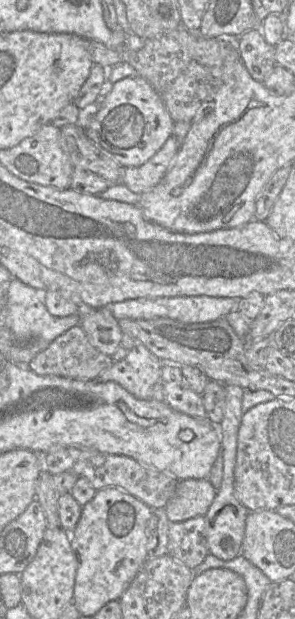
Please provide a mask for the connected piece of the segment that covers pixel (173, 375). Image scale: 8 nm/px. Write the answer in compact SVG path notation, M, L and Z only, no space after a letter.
M162 362L161 383L164 388L164 401L171 409L198 420L206 419L202 395L190 388L180 366Z

